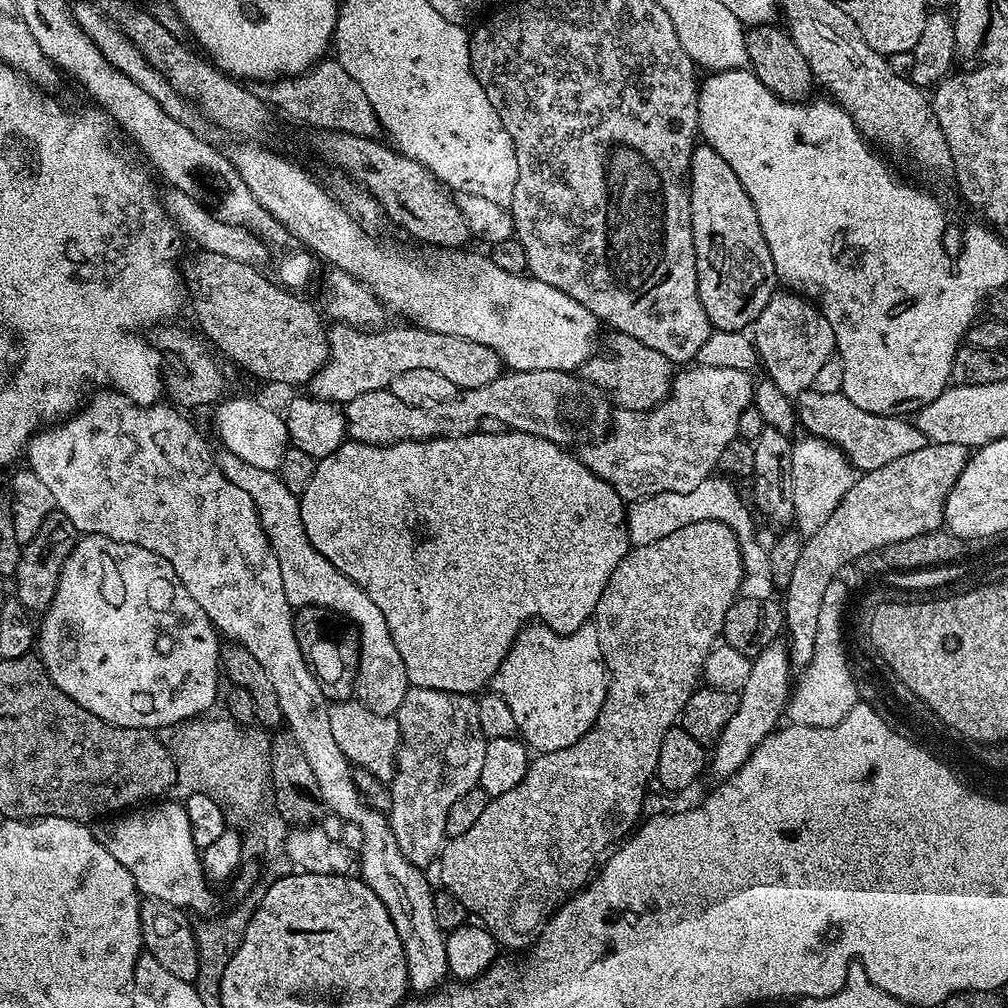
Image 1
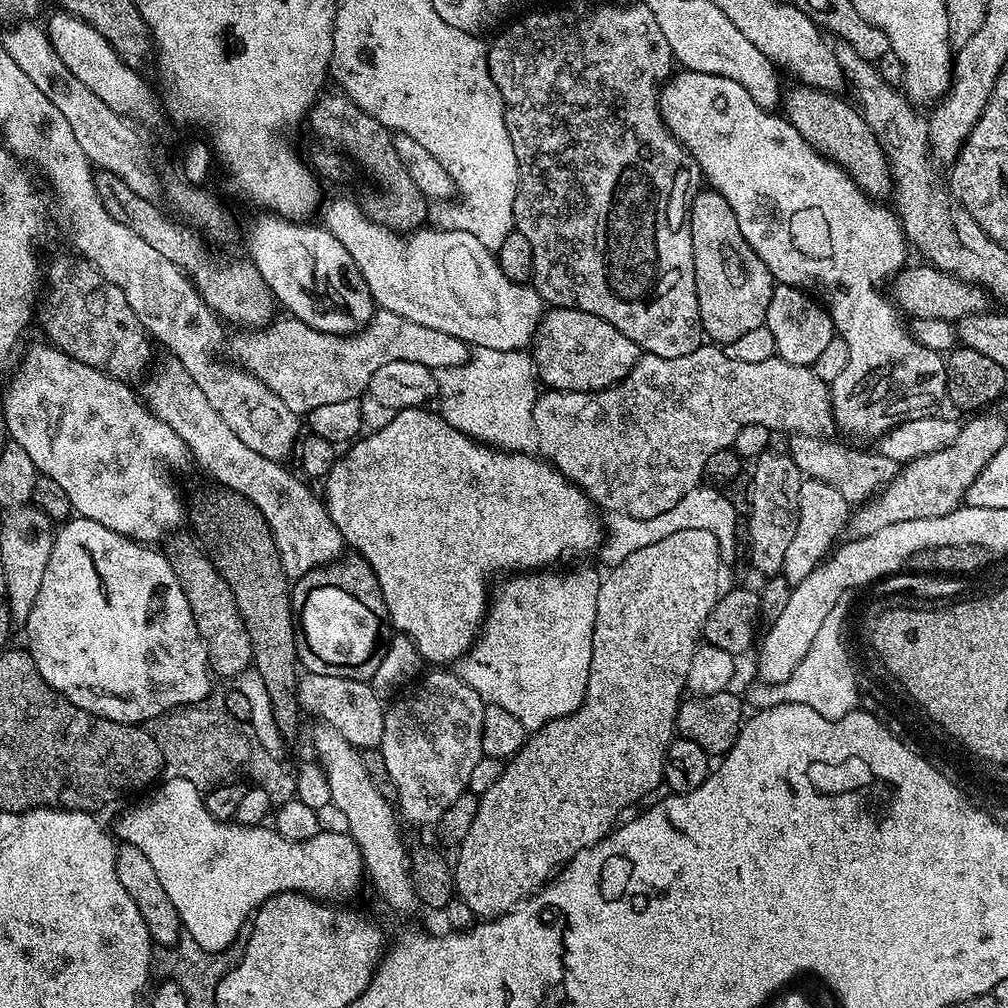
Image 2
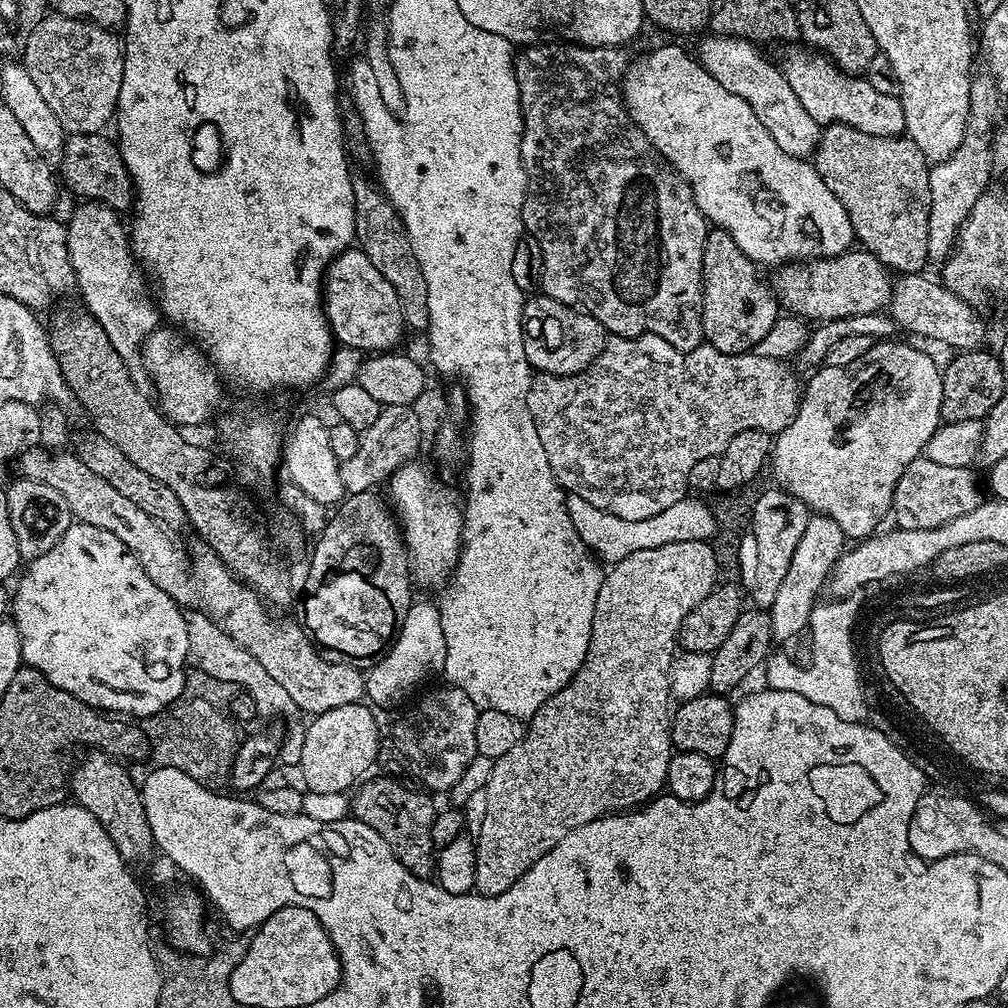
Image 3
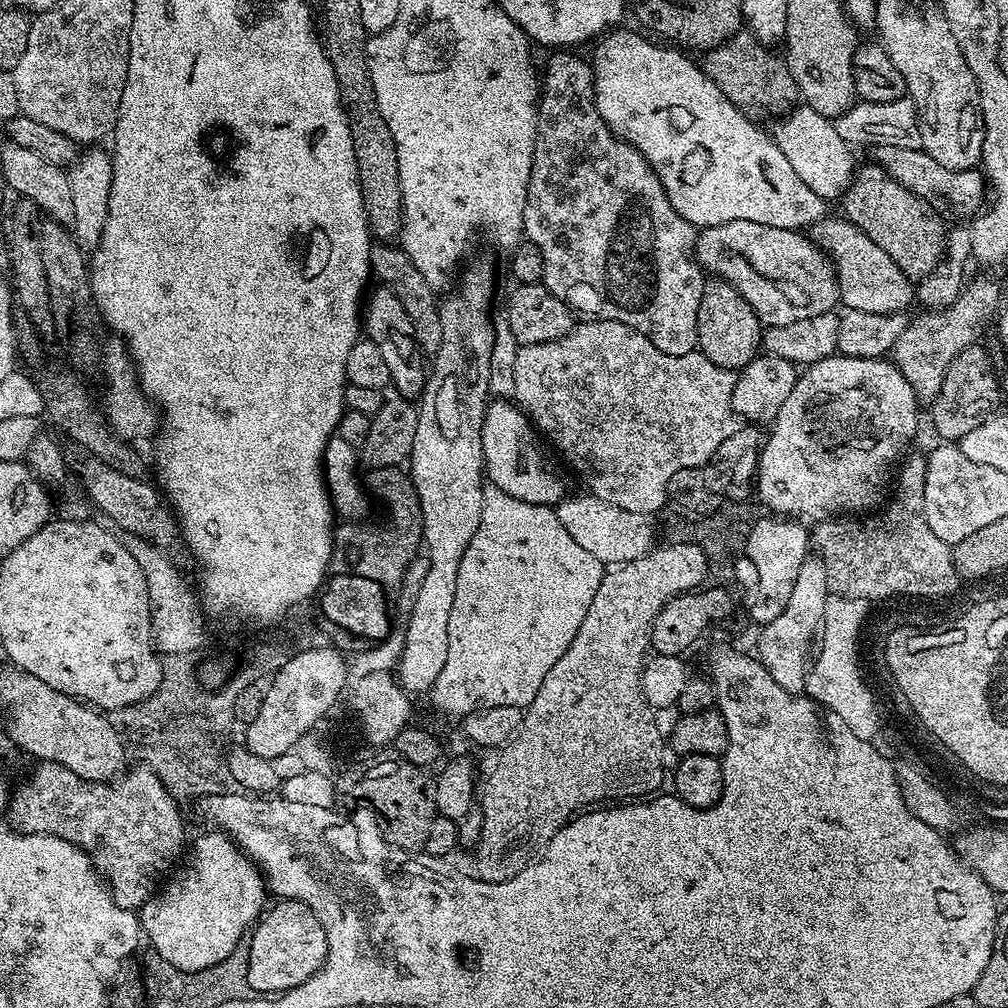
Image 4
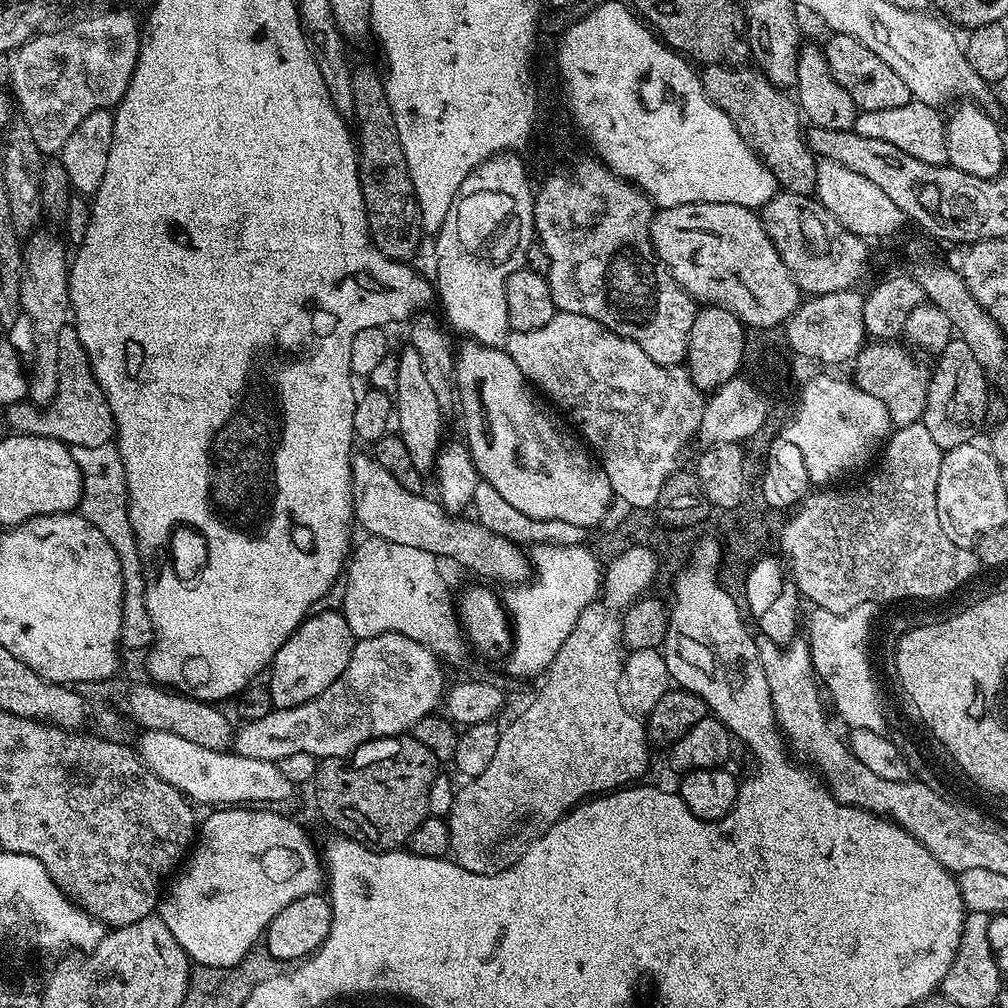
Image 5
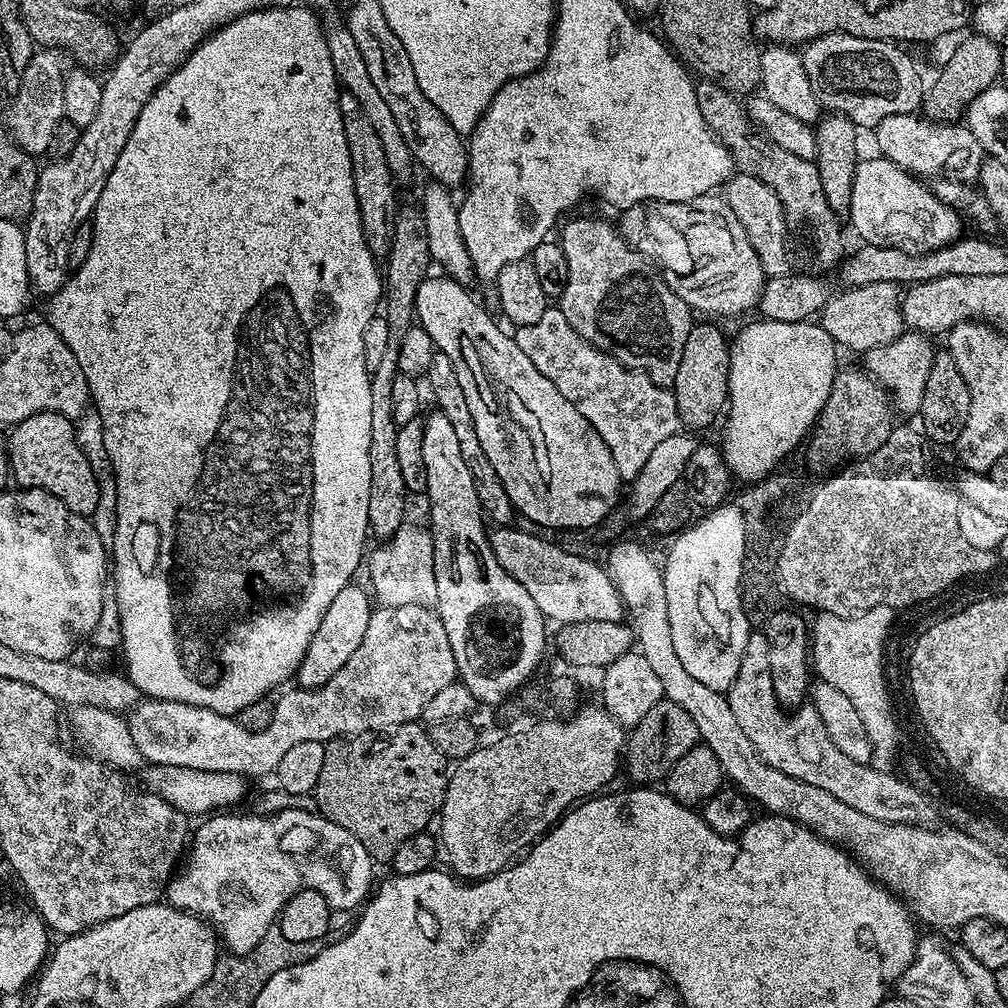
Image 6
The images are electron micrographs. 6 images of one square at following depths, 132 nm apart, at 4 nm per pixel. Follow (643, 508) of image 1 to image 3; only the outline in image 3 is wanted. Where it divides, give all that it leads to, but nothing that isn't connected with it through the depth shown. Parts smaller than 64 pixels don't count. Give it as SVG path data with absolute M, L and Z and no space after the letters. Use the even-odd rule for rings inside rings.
M569 493L567 510L578 536L599 559L608 564L622 561L630 554L638 553L639 550L650 550L662 546L666 540L672 542L678 538L692 538L692 536L702 536L706 540L706 534L710 534L713 527L713 518L710 518L708 512L696 502L684 502L680 506L662 510L660 514L651 515L648 519L628 520L610 514L608 511L599 510L584 498Z

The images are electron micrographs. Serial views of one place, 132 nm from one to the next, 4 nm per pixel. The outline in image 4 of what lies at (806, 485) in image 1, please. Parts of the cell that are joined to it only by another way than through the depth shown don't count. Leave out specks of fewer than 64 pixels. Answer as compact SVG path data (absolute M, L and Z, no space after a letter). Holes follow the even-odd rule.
M809 555L802 562L802 570L798 570L794 591L790 593L790 602L786 602L786 610L782 610L782 614L778 614L778 618L774 618L760 635L755 637L755 655L770 674L770 678L774 678L778 686L782 686L782 690L793 694L804 692L804 683L808 681L810 667L810 653L804 649L804 642L823 625L826 600L829 596L826 566L819 556Z

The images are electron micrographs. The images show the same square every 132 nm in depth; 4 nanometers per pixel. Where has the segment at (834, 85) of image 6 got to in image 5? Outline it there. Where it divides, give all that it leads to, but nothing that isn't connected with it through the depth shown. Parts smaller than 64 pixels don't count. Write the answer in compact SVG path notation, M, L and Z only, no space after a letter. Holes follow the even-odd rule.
M841 32L829 35L829 40L822 44L825 60L833 78L844 87L846 94L854 98L857 109L869 112L870 110L890 110L894 106L906 106L912 101L910 90L874 50L866 50L858 38L850 38Z

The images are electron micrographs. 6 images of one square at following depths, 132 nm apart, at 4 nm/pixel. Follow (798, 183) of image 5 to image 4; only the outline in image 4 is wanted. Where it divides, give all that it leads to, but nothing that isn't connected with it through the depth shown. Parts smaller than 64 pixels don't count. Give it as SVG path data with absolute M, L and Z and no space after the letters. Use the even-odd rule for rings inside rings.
M741 30L731 36L725 44L710 48L702 56L702 67L706 75L726 94L733 106L745 114L752 112L787 113L797 103L798 93L794 77L783 55L775 56L773 49L761 44L754 33Z

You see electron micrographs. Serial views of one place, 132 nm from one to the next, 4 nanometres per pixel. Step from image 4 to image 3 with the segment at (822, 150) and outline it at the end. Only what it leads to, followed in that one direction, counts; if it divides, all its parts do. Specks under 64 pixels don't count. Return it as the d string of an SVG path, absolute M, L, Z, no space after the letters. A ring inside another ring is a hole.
M723 34L713 35L710 39L713 40L705 42L704 56L702 55L702 63L708 73L719 84L726 86L726 90L730 90L730 94L738 94L738 98L747 102L752 113L758 118L758 122L762 122L762 126L768 131L770 138L774 138L774 142L778 142L778 146L782 146L782 150L786 150L786 154L801 158L811 157L820 142L822 128L814 118L810 118L810 114L806 114L806 110L802 110L802 102L798 102L794 90L790 90L790 82L783 71L779 67L775 68L766 57L760 56L761 51L747 39L729 38Z

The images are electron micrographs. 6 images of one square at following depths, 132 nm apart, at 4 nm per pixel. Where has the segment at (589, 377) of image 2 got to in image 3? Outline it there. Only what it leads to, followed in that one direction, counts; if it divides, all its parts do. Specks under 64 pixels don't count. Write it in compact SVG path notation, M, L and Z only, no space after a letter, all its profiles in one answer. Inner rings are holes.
M543 294L536 295L525 299L522 314L524 349L528 363L537 373L550 376L572 376L586 370L604 348L604 327L600 325L598 318L588 312L571 308L569 304L563 304Z

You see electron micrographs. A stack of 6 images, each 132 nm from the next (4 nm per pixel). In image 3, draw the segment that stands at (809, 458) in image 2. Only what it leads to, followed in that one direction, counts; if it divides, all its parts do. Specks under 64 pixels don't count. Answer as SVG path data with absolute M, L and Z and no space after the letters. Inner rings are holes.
M926 455L910 462L902 478L898 478L898 486L894 490L891 515L896 516L895 527L930 530L954 518L962 518L962 514L970 514L970 510L982 502L980 484L974 473L972 468L941 466L938 462L930 462Z

